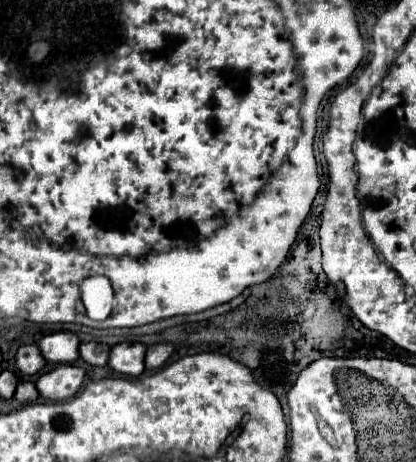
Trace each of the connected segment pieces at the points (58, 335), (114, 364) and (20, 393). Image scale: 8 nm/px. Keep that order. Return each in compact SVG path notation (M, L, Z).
M54 332L48 336L42 336L38 342L42 356L52 364L72 364L80 358L78 346L80 340L72 332Z
M128 342L116 344L110 352L108 366L126 376L140 376L144 372L144 356L146 356L144 344L128 344Z
M20 382L18 388L16 388L16 394L14 398L20 402L20 404L30 404L30 402L36 402L40 398L34 382Z

